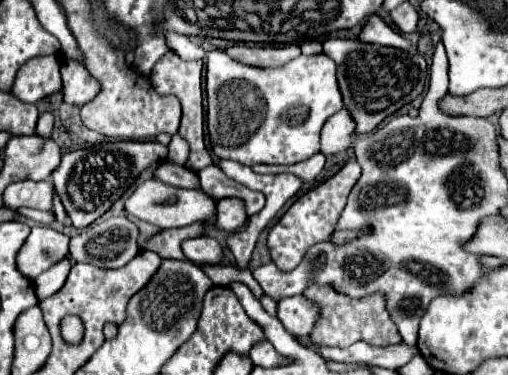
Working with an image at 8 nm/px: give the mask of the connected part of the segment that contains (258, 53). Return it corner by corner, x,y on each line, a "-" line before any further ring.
236,42
226,48
228,56
244,62
244,64
258,64
258,66
280,66
288,60
300,56
298,44
286,44
281,47
263,46
254,43

